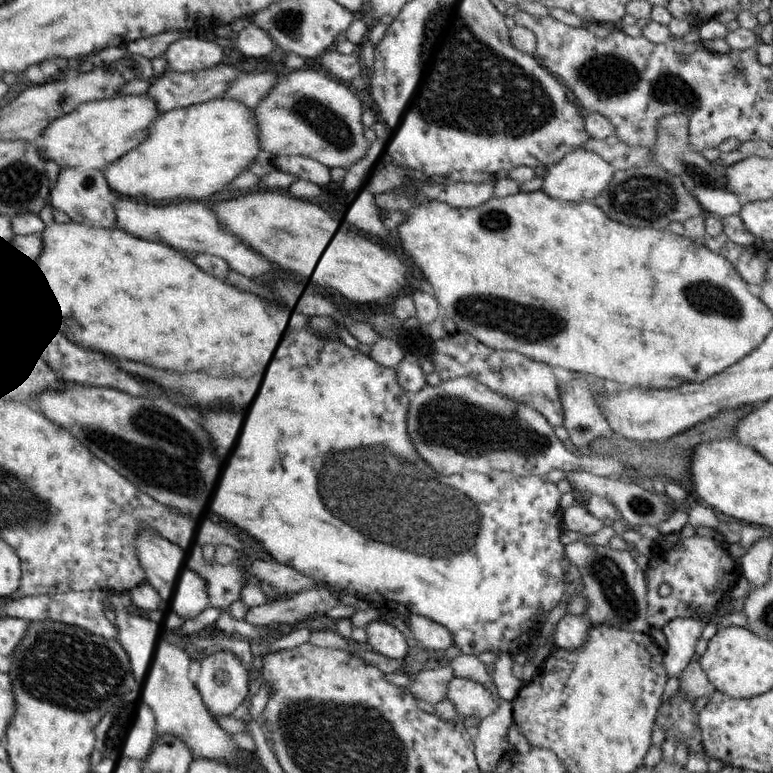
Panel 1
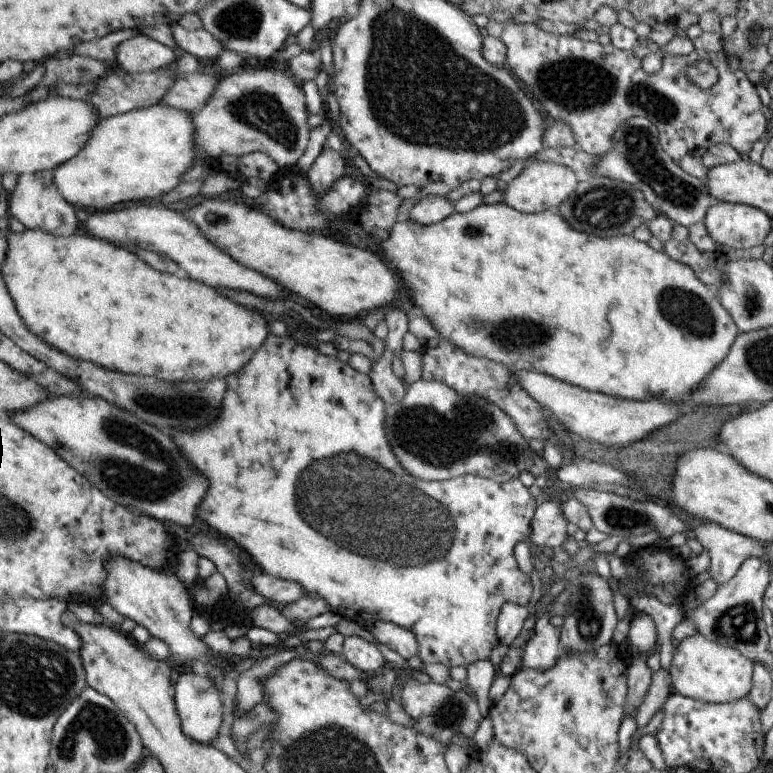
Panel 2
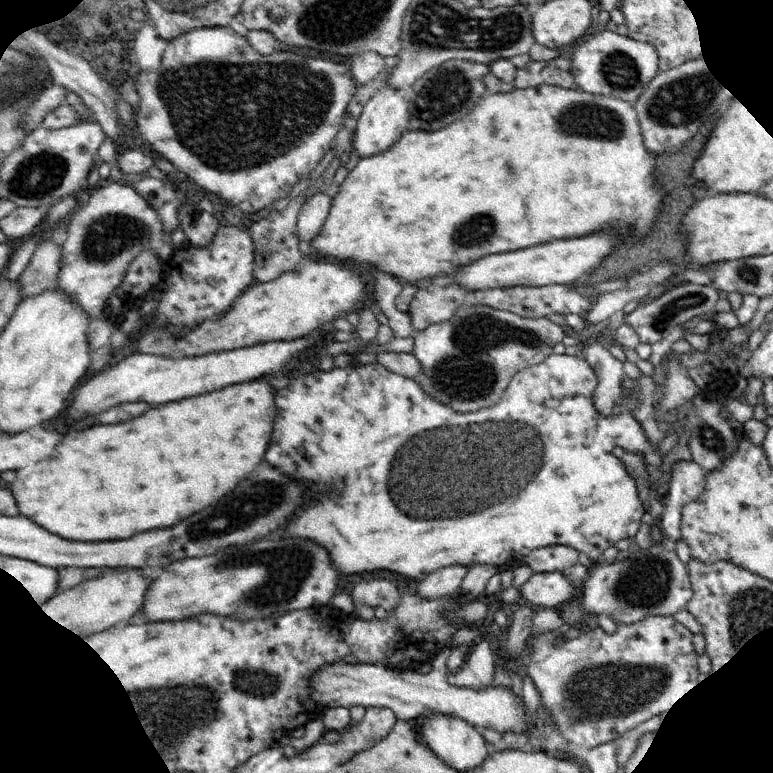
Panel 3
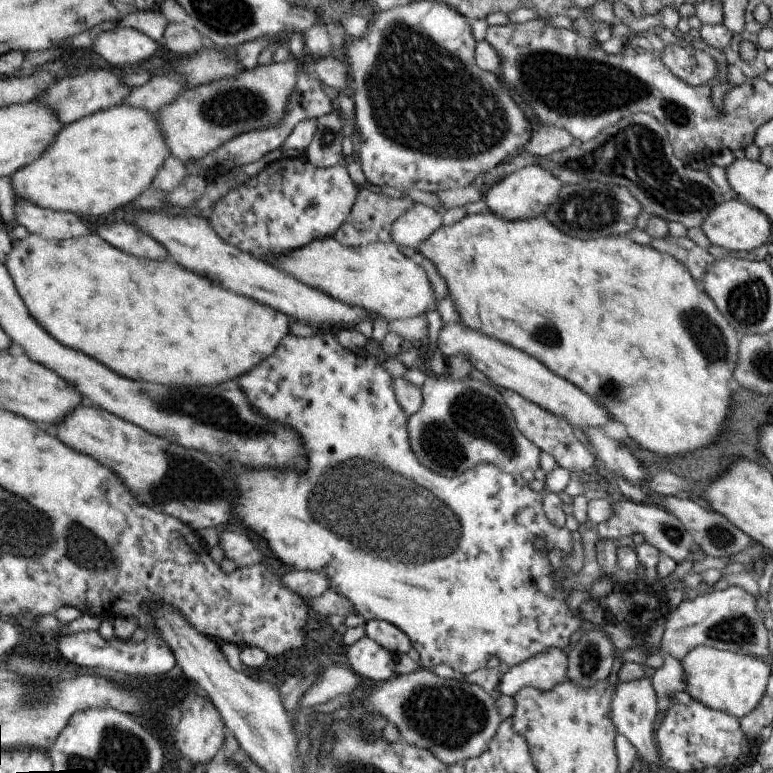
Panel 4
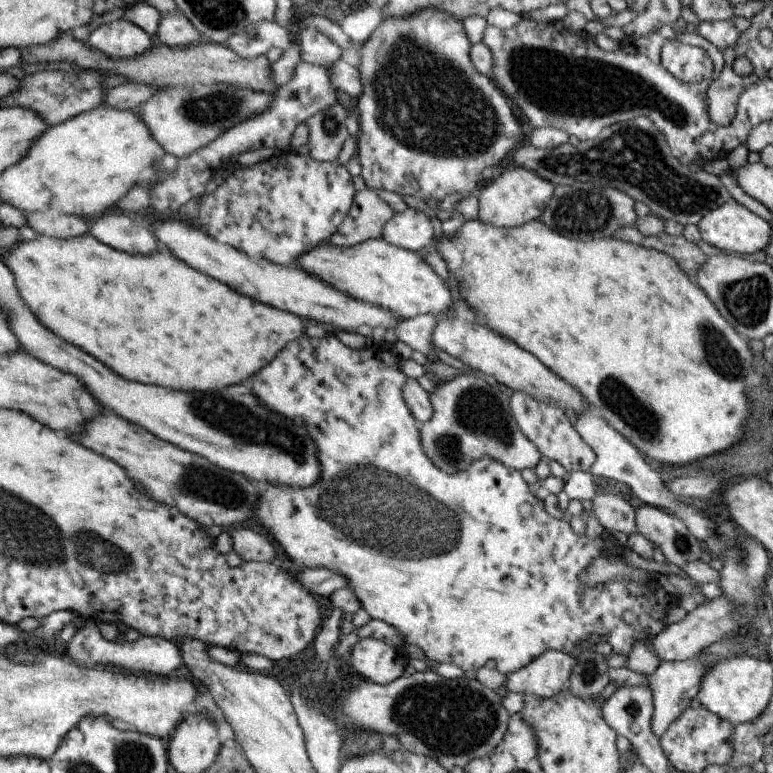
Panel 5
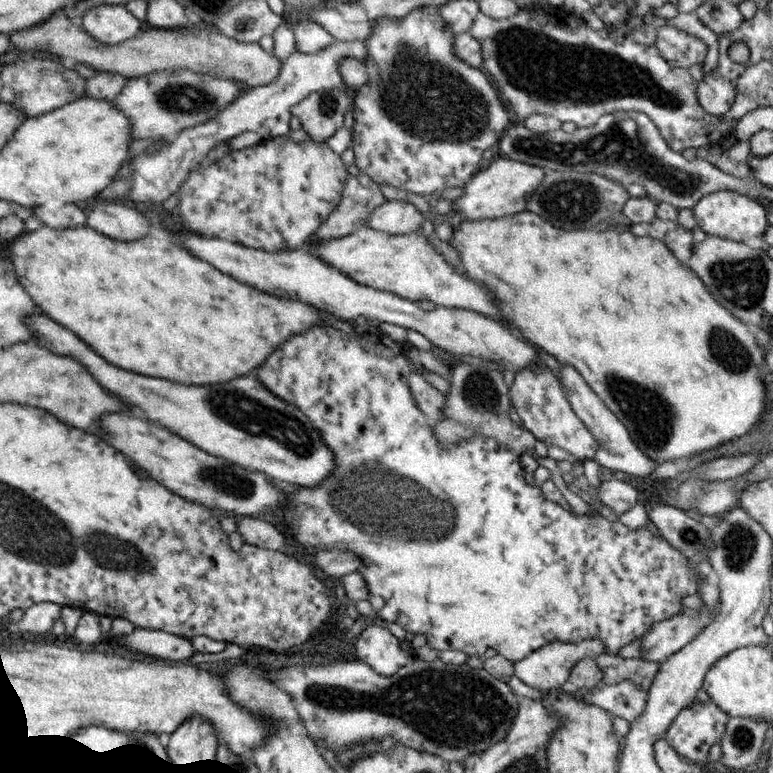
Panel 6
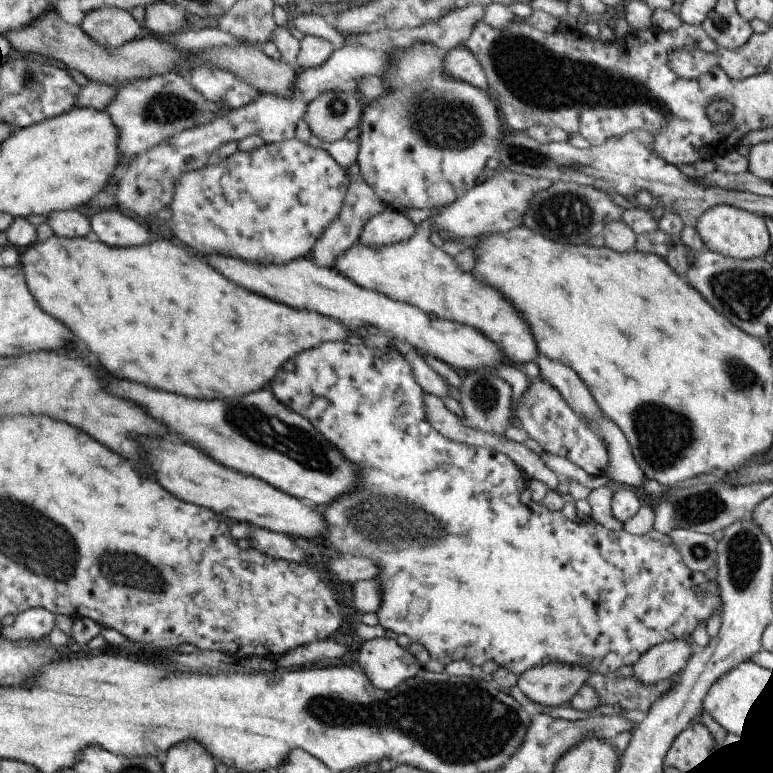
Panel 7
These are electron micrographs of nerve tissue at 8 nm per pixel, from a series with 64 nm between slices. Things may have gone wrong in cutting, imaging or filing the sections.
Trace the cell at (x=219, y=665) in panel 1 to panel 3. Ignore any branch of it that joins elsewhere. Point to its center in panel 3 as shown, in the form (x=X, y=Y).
(x=453, y=741)

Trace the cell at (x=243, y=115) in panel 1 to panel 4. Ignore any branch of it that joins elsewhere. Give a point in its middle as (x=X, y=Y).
(x=97, y=164)

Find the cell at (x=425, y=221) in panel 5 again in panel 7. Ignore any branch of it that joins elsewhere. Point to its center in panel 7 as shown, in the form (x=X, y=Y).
(x=389, y=227)

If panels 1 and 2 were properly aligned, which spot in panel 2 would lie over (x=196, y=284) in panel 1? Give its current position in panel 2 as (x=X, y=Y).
(x=153, y=288)

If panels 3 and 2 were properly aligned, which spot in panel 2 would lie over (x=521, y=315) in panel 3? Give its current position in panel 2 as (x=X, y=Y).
(x=519, y=428)

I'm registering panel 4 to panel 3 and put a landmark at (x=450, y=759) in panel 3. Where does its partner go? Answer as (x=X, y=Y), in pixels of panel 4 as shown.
(x=184, y=729)

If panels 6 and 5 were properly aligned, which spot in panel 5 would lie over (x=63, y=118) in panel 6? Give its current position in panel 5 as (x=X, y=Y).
(x=68, y=127)

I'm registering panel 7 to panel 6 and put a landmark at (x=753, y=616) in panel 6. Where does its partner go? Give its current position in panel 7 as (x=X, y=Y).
(x=754, y=630)

